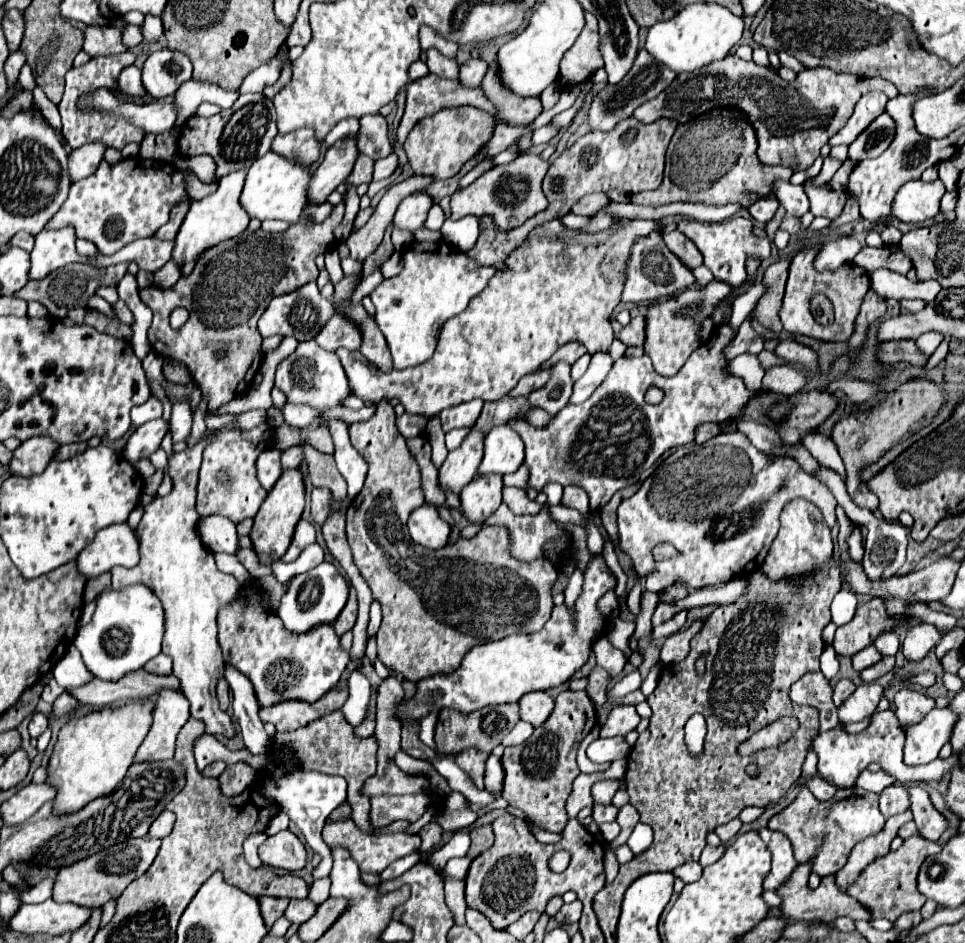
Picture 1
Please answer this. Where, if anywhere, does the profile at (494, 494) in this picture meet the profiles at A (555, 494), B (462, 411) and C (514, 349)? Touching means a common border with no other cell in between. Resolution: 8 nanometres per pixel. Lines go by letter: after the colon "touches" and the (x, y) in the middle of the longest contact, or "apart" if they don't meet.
A: apart
B: apart
C: apart

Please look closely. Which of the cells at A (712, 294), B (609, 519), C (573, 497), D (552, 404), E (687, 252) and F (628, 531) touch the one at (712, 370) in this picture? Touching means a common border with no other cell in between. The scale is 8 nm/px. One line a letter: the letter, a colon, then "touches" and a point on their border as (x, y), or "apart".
A: touches (681, 366)
B: touches (618, 491)
C: touches (583, 489)
D: touches (568, 400)
E: apart
F: touches (684, 445)

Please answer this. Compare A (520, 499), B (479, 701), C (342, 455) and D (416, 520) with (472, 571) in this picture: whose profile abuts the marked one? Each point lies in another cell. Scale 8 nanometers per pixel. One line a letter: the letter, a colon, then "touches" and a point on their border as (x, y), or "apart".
A: apart
B: touches (486, 643)
C: touches (361, 457)
D: touches (411, 536)

